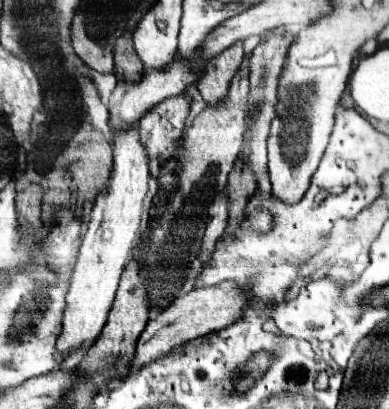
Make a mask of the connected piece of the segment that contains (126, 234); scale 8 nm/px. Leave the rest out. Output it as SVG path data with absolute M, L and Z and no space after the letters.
M126 128L112 138L112 170L106 192L100 192L94 200L86 232L82 238L80 254L72 272L70 290L66 294L66 314L62 324L62 338L58 338L58 350L76 352L80 348L90 348L102 326L106 324L108 312L112 308L122 270L130 258L134 258L134 248L140 246L142 210L148 192L148 154L140 142L138 128Z

